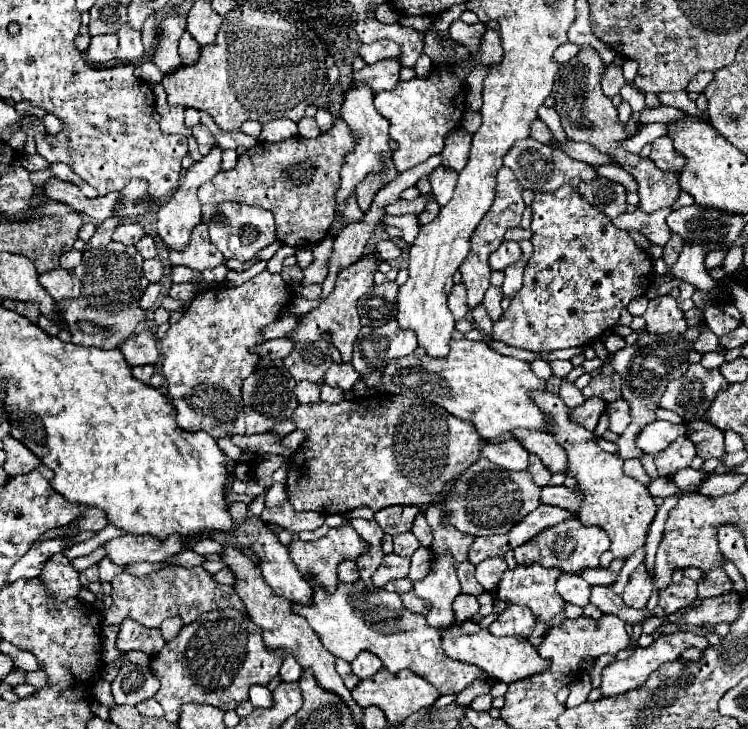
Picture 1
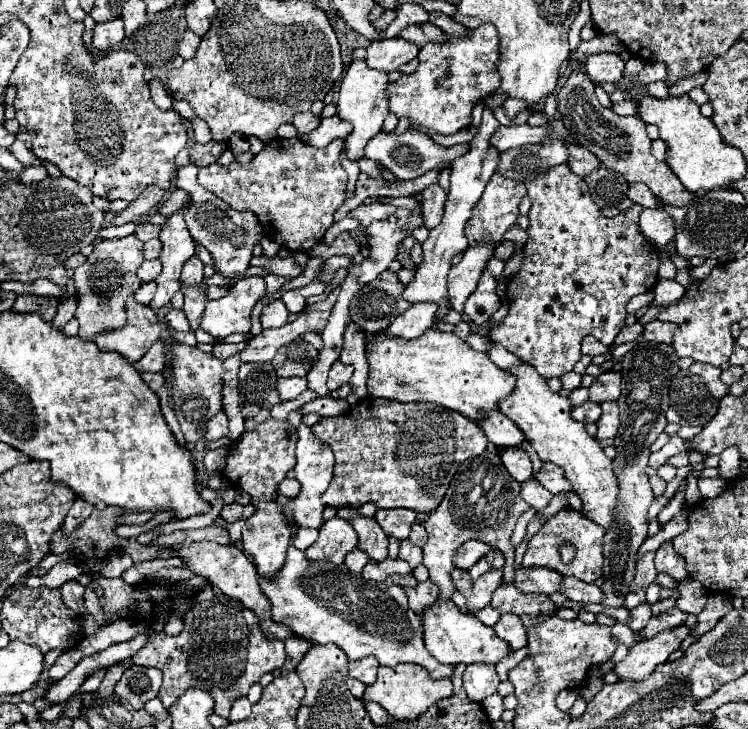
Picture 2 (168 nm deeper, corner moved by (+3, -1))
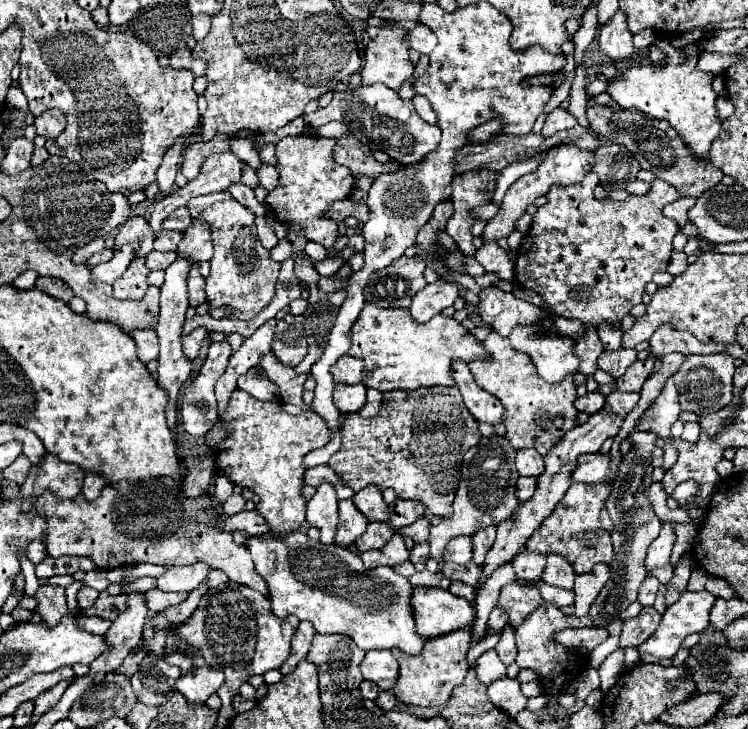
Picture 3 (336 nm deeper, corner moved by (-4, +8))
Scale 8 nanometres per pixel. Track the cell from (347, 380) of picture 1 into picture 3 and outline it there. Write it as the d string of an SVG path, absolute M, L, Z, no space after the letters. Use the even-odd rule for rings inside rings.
M343 354L337 364L331 368L331 374L337 382L343 384L359 384L361 382L361 370L363 370L363 362L359 358L353 358L349 354Z

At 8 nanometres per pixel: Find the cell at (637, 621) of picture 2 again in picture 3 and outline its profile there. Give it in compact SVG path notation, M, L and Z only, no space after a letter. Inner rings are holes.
M647 576L638 591L637 600L641 602L641 606L653 606L653 600L655 600L657 596L657 588L659 588L657 578L655 578L655 576Z

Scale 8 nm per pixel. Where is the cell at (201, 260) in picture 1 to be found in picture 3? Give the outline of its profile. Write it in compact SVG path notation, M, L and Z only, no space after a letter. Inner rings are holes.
M193 264L191 272L189 272L189 304L191 306L199 306L201 302L205 302L205 278L199 274L199 266L201 264Z

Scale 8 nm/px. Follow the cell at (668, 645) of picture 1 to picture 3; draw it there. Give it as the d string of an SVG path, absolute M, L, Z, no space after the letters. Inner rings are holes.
M703 590L703 592L683 592L683 596L675 604L667 606L667 610L663 614L663 620L661 620L657 632L651 634L641 646L637 646L639 656L651 654L651 656L655 656L659 660L673 658L677 654L677 650L681 648L683 640L689 634L701 632L701 630L705 630L709 626L709 610L711 610L713 602L715 602L715 596L711 592L707 592L707 590Z

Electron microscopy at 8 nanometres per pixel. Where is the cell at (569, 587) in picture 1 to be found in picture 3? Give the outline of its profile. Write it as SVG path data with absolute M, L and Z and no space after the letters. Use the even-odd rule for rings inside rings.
M519 552L513 558L513 568L519 580L539 580L543 576L543 568L547 564L545 554L539 552Z

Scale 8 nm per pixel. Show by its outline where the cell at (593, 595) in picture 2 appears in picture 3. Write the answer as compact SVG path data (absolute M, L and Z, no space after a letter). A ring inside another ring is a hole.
M549 554L547 556L547 566L543 572L543 582L557 586L557 588L565 588L565 590L573 590L573 582L575 582L575 572L571 568L571 564L567 564L567 560L563 560L563 556L557 554Z

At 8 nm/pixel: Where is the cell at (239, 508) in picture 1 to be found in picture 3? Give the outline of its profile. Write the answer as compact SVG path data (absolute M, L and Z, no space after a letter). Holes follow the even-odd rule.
M233 494L233 496L231 496L231 498L221 506L221 510L223 510L223 514L227 514L227 516L237 514L237 512L245 510L245 498L243 498L243 496Z

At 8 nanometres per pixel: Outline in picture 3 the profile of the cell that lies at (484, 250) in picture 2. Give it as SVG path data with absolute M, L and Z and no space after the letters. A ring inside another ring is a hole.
M555 146L549 150L547 158L539 164L539 168L531 174L525 174L521 176L505 194L501 206L499 206L499 212L487 222L481 238L483 242L497 242L499 238L507 238L513 230L515 230L515 224L517 220L525 214L527 206L533 204L539 196L543 196L553 184L575 184L579 180L583 180L583 176L591 170L595 158L593 158L593 152L587 152L587 150L579 150L575 146Z

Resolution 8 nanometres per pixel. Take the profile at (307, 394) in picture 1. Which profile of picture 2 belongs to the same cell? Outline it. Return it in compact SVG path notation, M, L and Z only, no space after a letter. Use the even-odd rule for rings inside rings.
M288 377L288 379L278 379L276 389L278 389L280 399L288 401L288 399L298 397L302 391L306 391L308 385L306 385L306 381L302 377Z

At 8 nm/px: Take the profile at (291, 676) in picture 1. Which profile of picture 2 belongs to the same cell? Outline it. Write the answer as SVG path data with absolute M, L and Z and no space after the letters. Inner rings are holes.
M286 639L284 641L286 643L286 663L284 663L284 667L280 667L280 669L276 669L274 671L274 675L278 677L278 675L284 675L284 673L288 673L288 671L294 671L296 667L298 667L298 663L302 661L302 657L306 655L306 651L308 651L308 641L304 641L304 639Z

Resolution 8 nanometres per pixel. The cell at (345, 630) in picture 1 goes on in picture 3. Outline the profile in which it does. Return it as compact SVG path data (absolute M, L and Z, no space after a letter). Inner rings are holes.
M291 532L285 538L273 538L273 536L259 536L259 538L249 538L247 546L251 550L253 562L257 572L265 578L269 586L269 600L271 600L271 610L279 618L287 616L297 616L301 622L307 620L315 626L319 634L345 634L351 636L353 642L361 650L375 650L375 648L399 648L405 654L419 654L427 638L419 636L415 630L415 616L411 612L411 592L413 586L411 582L387 570L387 566L375 570L373 576L367 574L353 574L343 568L363 568L359 554L347 550L347 548L335 548L327 546L321 542L311 542L307 534L303 532Z

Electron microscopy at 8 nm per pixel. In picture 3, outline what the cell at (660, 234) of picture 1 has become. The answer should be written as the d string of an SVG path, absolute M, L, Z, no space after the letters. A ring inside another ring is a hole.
M673 252L671 260L669 260L669 266L667 266L667 272L673 274L673 276L679 276L687 270L687 266L689 266L689 262L687 262L685 252Z

